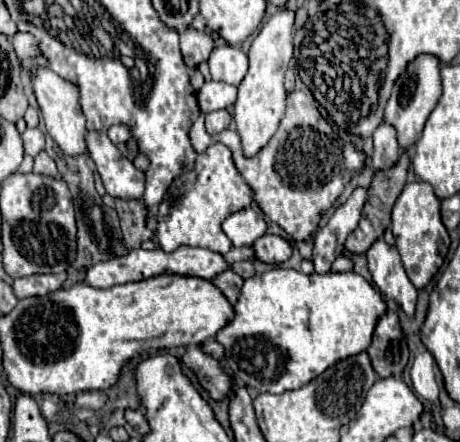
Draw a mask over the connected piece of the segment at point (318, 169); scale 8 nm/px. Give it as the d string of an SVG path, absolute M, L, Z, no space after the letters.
M291 91L287 97L287 111L269 143L257 153L257 157L247 159L241 153L241 139L235 131L221 131L209 135L203 127L203 117L199 117L191 127L191 145L197 153L203 153L213 143L223 143L231 149L233 163L241 177L253 191L255 203L261 211L277 223L293 241L309 241L319 221L335 199L343 193L345 183L353 173L363 167L363 153L353 145L343 143L331 125L321 117L319 109L303 91Z

